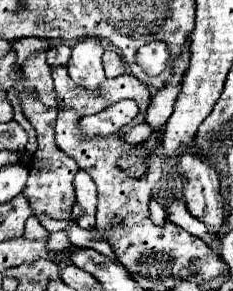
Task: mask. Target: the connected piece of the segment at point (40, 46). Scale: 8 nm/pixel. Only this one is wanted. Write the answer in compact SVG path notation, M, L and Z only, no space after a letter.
M25 37L25 39L19 39L19 65L23 63L23 59L27 59L27 55L31 55L31 51L45 51L49 49L49 45L37 37Z

